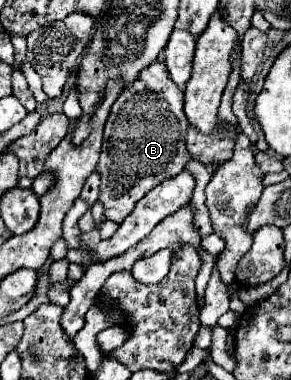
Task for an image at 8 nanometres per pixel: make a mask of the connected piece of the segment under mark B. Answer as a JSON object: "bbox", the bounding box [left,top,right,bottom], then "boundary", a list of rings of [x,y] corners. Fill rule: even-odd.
{"bbox":[95,60,191,224],"boundary":[[[157,60],[157,64],[141,72],[131,88],[119,94],[105,124],[101,158],[95,170],[101,176],[99,202],[107,220],[121,224],[155,184],[185,170],[185,164],[191,160],[185,146],[187,128],[189,120],[183,112],[183,92],[171,82],[165,64]]]}

